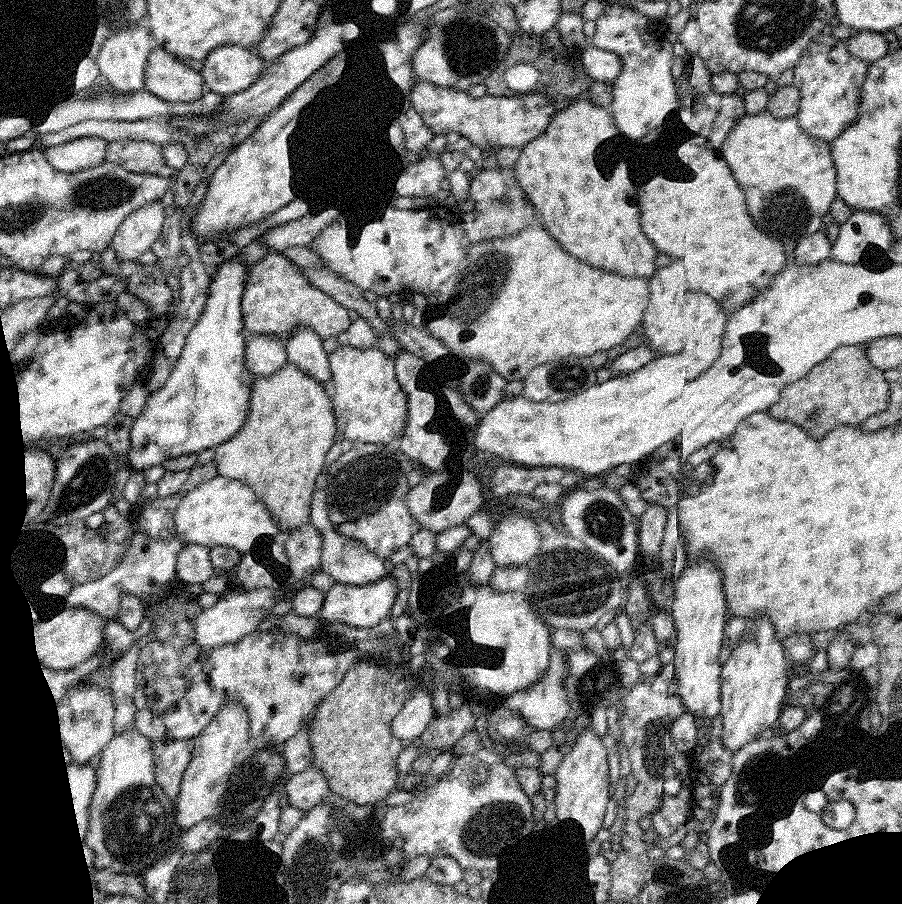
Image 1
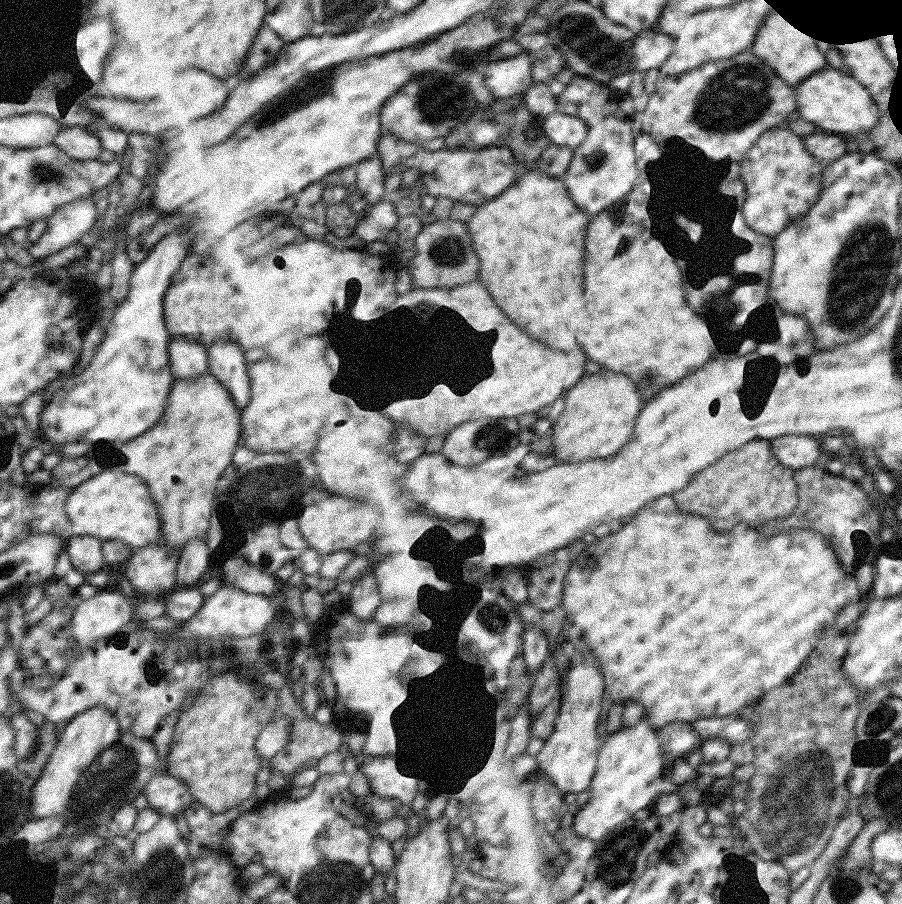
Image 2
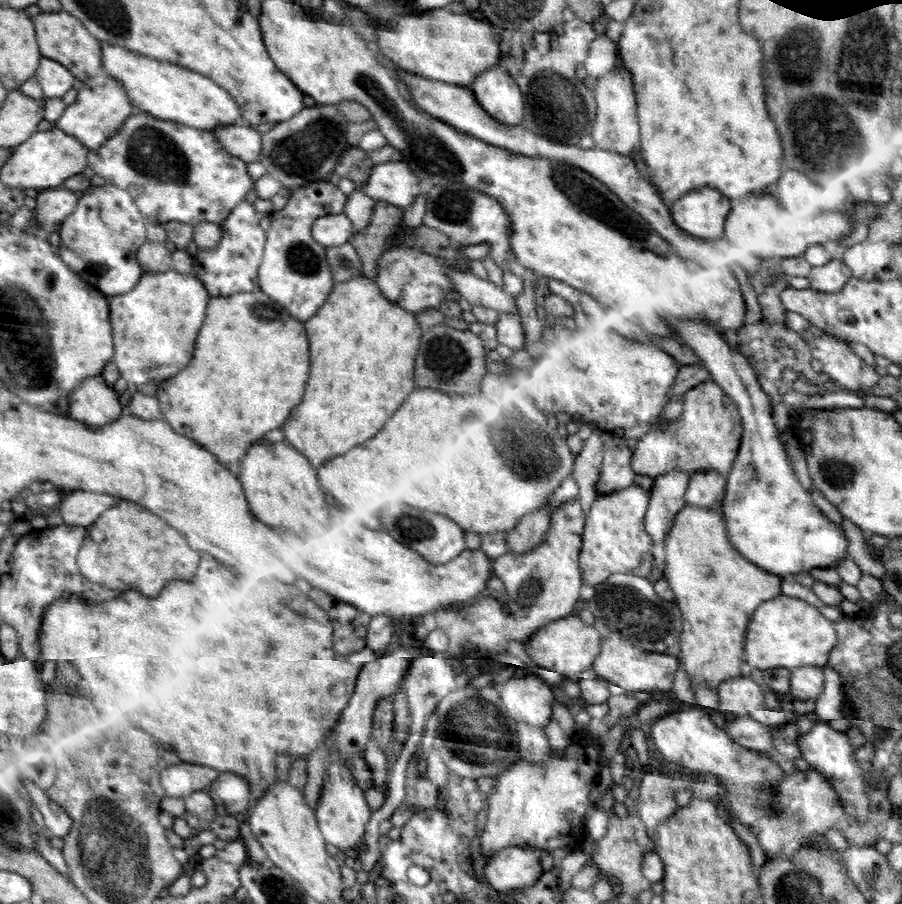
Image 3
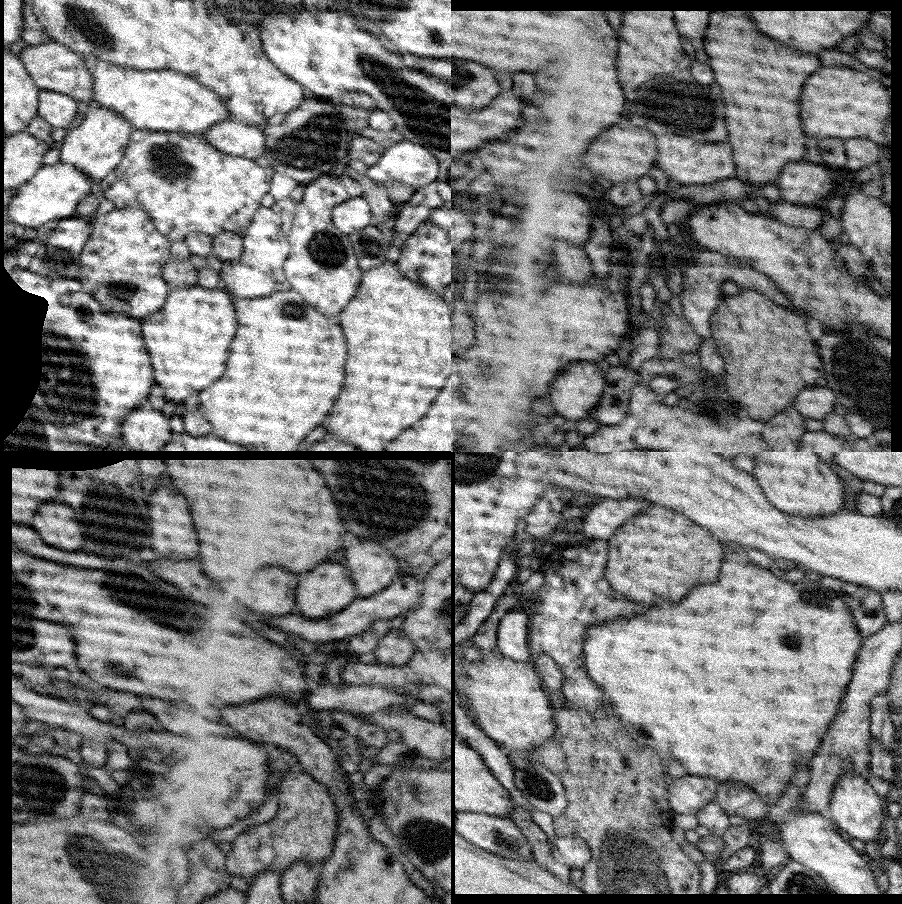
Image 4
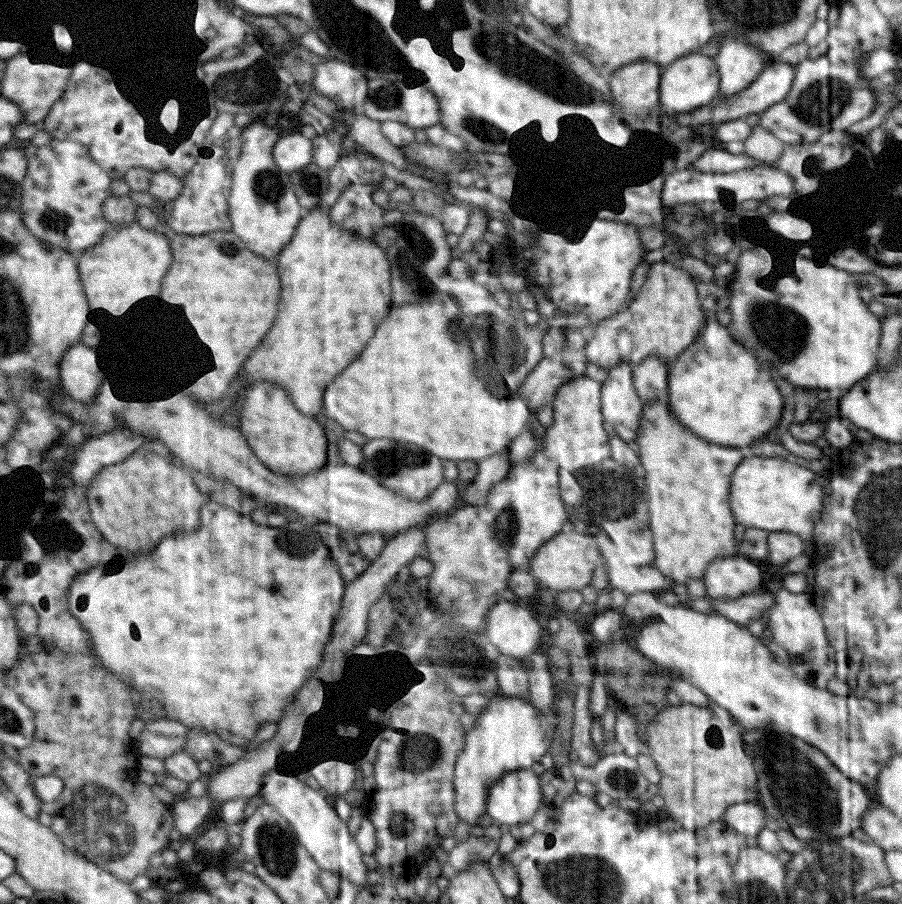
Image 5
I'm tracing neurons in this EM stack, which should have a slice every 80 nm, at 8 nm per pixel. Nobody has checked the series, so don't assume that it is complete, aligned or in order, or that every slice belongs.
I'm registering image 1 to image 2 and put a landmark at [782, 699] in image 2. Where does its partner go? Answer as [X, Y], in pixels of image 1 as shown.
[899, 599]

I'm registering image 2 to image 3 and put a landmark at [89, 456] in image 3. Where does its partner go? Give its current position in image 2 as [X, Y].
[788, 399]

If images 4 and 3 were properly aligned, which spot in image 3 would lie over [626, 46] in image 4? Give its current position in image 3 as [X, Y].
[589, 543]

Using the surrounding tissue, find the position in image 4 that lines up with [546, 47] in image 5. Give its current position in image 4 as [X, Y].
[173, 582]

